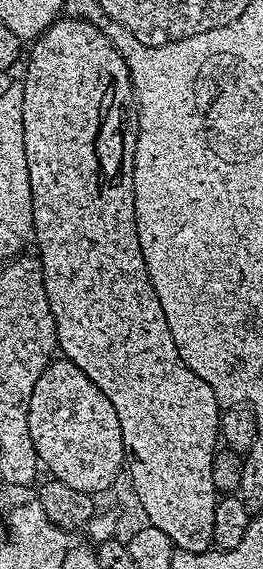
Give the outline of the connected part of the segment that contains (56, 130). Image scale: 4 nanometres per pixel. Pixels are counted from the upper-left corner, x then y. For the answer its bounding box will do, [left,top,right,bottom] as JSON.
[23,18,219,553]

